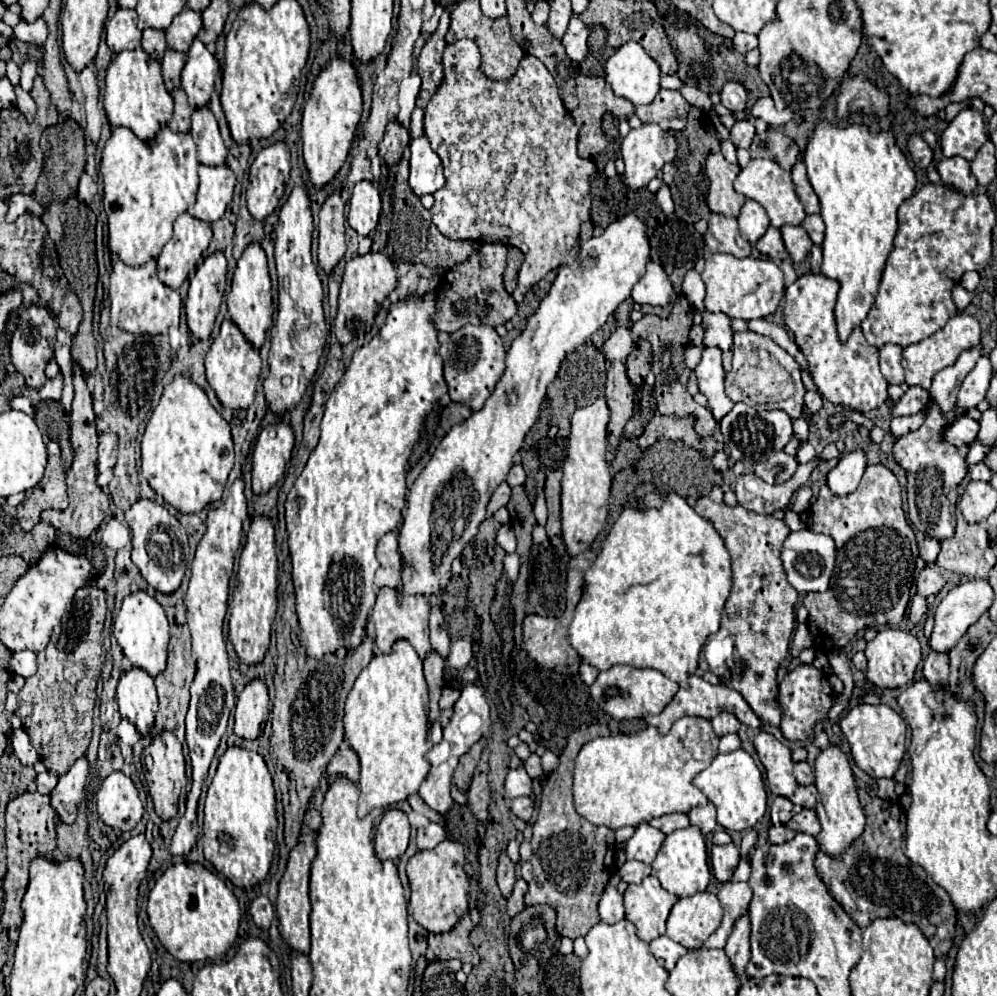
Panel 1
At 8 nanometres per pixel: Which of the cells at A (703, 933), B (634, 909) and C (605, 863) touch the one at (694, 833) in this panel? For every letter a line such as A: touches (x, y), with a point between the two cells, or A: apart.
A: touches (692, 894)
B: touches (663, 887)
C: apart

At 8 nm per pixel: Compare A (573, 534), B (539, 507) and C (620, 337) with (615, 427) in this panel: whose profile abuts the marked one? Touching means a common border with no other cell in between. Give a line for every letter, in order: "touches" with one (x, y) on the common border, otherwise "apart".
A: touches (609, 416)
B: apart
C: touches (615, 361)

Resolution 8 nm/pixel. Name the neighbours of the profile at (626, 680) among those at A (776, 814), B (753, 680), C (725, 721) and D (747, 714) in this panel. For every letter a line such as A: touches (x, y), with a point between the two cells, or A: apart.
A: apart
B: apart
C: apart
D: touches (663, 707)

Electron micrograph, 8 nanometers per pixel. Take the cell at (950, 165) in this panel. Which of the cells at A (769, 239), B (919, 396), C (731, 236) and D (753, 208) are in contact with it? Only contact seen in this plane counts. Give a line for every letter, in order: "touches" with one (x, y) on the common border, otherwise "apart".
A: apart
B: apart
C: apart
D: apart

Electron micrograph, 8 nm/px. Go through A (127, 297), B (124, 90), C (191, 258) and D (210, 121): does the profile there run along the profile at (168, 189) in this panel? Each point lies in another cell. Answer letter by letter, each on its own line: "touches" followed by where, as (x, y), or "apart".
A: touches (134, 265)
B: touches (136, 134)
C: touches (172, 233)
D: touches (196, 147)

